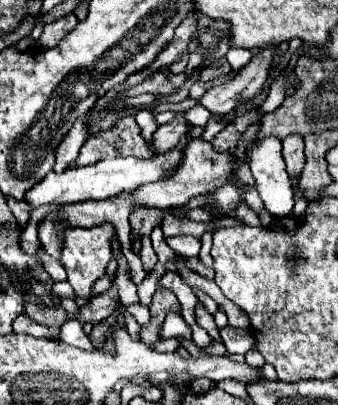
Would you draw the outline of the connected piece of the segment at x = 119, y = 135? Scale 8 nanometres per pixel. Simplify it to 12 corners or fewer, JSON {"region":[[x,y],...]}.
{"region":[[135,117],[85,141],[75,167],[93,165],[105,157],[151,155]]}

